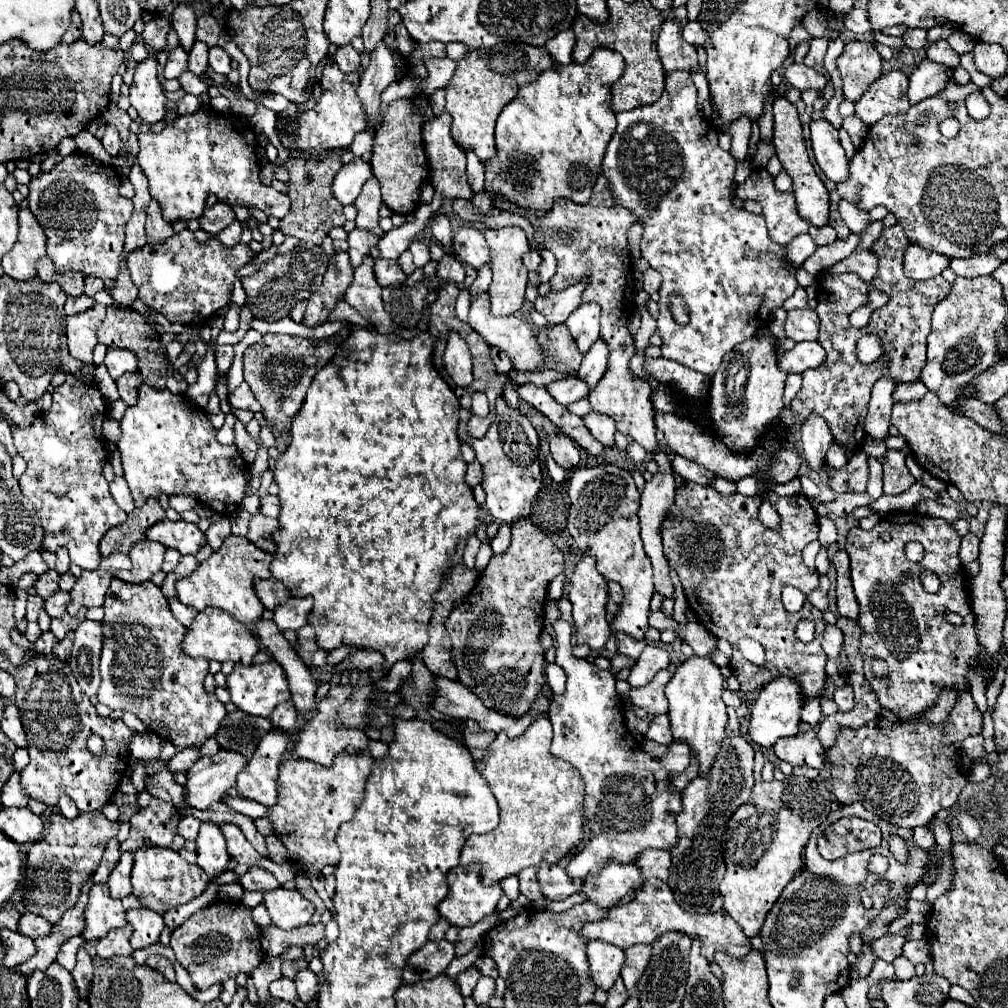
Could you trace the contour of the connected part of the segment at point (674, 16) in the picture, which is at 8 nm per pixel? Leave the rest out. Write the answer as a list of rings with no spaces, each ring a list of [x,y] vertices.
[[[674,8],[666,16],[660,34],[658,34],[658,54],[664,64],[666,72],[672,70],[694,70],[698,66],[696,60],[696,46],[688,44],[682,38],[684,24],[688,22],[686,18],[686,8]]]

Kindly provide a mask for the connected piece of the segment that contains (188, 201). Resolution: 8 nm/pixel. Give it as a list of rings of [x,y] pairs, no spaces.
[[[200,108],[194,114],[178,116],[158,134],[138,134],[138,142],[138,162],[142,172],[148,176],[150,196],[158,200],[162,216],[168,222],[180,218],[200,218],[210,194],[214,194],[220,202],[228,202],[232,206],[252,206],[274,218],[284,218],[290,210],[288,194],[260,182],[260,162],[256,156],[258,138],[244,116]]]

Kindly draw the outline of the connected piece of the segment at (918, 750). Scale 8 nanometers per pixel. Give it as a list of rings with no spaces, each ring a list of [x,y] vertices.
[[[970,694],[960,696],[952,714],[942,724],[928,724],[928,722],[888,722],[884,718],[876,718],[866,722],[862,728],[842,728],[838,732],[836,744],[828,750],[828,762],[832,770],[832,790],[840,804],[862,802],[870,812],[888,820],[902,828],[916,828],[928,824],[936,812],[950,808],[952,800],[958,798],[962,788],[968,780],[962,776],[958,764],[954,762],[954,754],[960,752],[960,744],[964,738],[982,732],[982,714],[978,712]]]

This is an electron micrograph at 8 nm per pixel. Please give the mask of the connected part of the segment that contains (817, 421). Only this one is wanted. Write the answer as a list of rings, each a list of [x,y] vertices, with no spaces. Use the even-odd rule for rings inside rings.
[[[808,416],[808,420],[802,424],[802,456],[808,462],[812,470],[820,470],[826,458],[826,450],[832,444],[832,432],[828,432],[828,424],[822,416]]]

